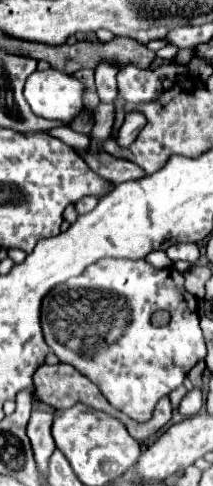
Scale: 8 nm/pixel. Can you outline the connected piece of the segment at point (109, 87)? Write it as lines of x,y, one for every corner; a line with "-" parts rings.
100,59
98,65
96,65
96,87
98,87
98,95
100,95
100,101
104,103
112,103
118,95
116,91
116,73
120,71
120,65
114,61
104,61

